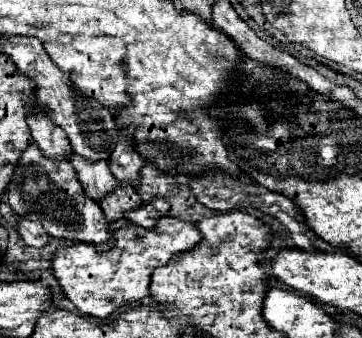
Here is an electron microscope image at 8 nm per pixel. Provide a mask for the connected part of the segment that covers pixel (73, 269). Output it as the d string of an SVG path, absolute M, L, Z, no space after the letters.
M161 217L155 229L143 229L137 225L115 231L115 247L109 251L97 251L89 243L75 243L59 249L53 259L51 271L55 273L63 293L77 305L85 315L107 319L119 307L139 301L149 295L153 269L167 265L177 253L185 253L197 247L201 233L195 223L181 221L175 217Z

